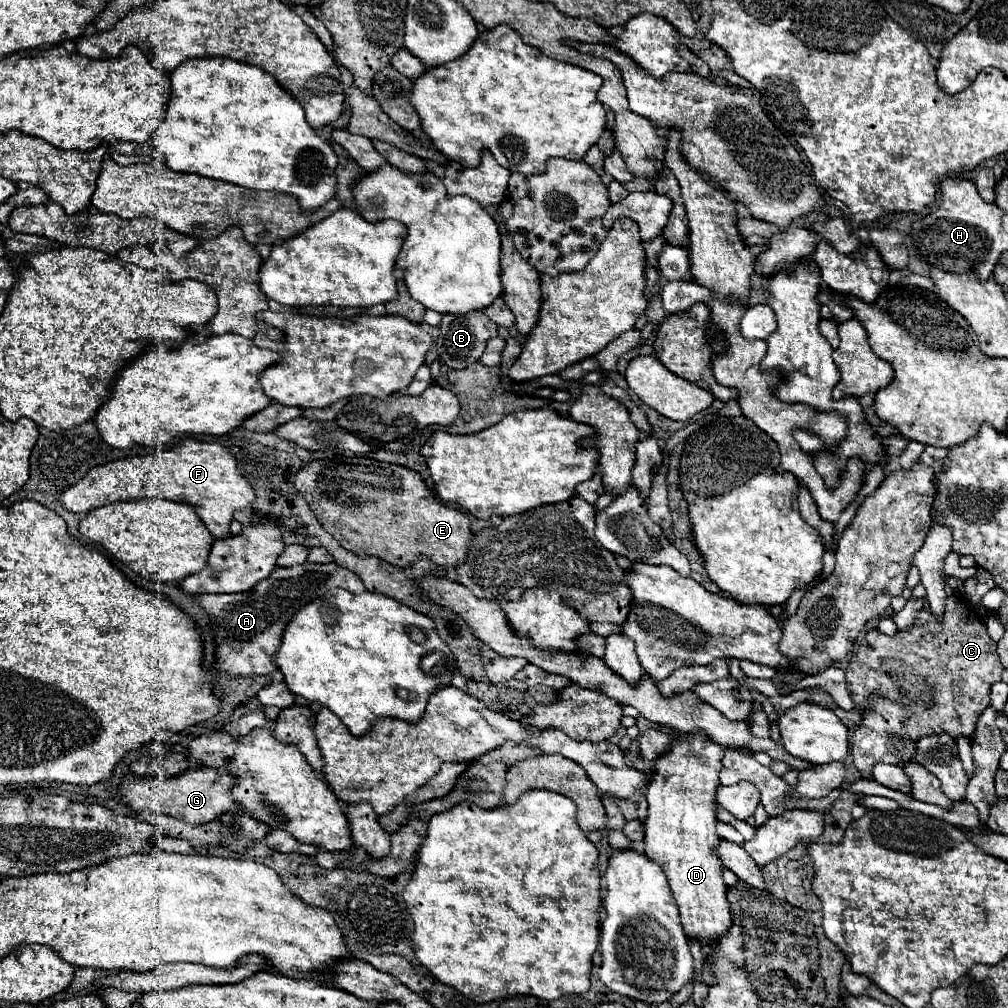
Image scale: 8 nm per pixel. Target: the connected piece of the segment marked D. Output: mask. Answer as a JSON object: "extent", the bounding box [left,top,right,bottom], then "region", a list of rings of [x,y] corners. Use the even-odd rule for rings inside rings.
{"extent":[644,732,730,950],"region":[[[694,732],[682,734],[672,748],[656,760],[656,770],[646,786],[648,818],[644,822],[644,854],[654,860],[666,874],[672,896],[680,910],[682,928],[690,942],[698,942],[704,950],[718,944],[730,928],[730,908],[726,900],[726,884],[722,878],[722,862],[714,856],[716,842],[716,788],[722,768],[724,750],[708,736]]]}

